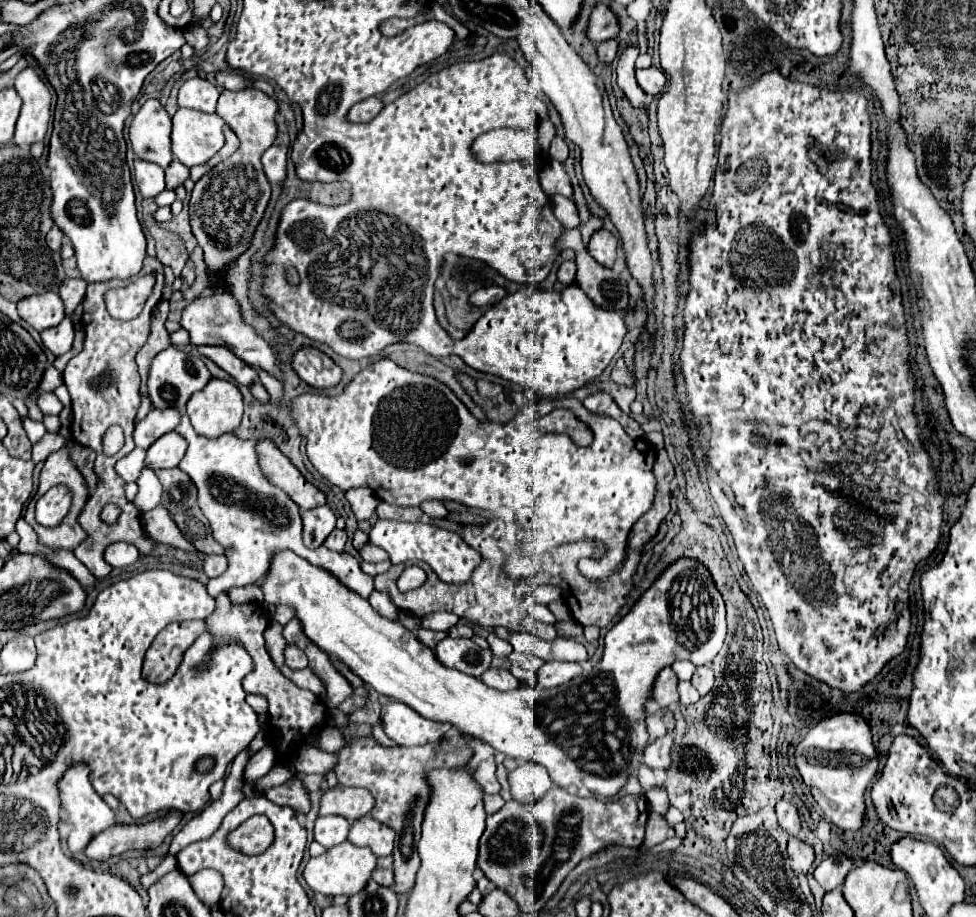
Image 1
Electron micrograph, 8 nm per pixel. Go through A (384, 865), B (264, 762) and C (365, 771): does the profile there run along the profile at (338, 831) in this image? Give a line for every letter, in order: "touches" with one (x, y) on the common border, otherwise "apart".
A: apart
B: apart
C: apart

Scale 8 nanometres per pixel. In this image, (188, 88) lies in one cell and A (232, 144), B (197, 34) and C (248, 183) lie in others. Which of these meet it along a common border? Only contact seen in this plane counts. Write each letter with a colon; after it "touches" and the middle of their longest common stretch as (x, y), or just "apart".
A: apart
B: apart
C: touches (216, 102)

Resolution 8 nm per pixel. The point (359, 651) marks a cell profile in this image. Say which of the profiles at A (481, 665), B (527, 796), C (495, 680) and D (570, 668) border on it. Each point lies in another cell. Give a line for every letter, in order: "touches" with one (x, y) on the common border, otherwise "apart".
A: touches (451, 667)
B: touches (540, 765)
C: touches (495, 687)
D: touches (559, 685)

